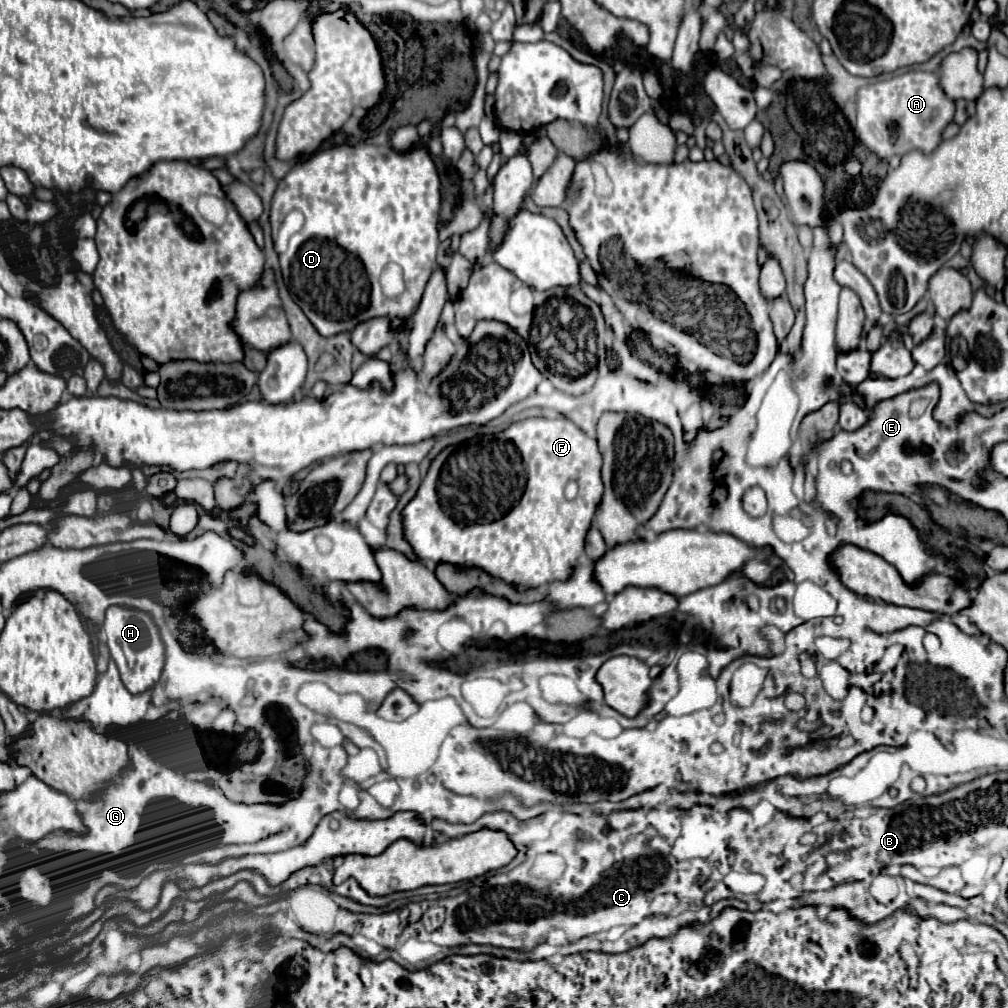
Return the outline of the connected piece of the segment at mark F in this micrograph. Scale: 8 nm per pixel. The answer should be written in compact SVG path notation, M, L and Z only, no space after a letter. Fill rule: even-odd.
M533 417L533 419L523 419L517 423L511 423L505 431L497 433L497 435L483 435L477 439L469 439L451 447L445 447L429 465L429 471L425 475L425 479L421 481L415 497L407 503L407 507L401 511L403 515L403 537L407 539L407 543L413 547L415 555L419 559L429 559L435 565L437 563L449 563L461 569L471 569L477 567L485 573L489 573L491 577L499 577L505 583L513 585L515 589L531 589L531 587L539 587L545 583L553 583L553 581L567 581L573 573L573 567L577 563L577 559L583 555L585 551L585 535L591 527L593 515L601 503L603 497L603 483L601 483L601 453L597 449L597 441L587 437L571 419L567 417L559 417L559 419L547 419L547 417ZM569 481L577 481L579 485L579 495L573 501L567 501L563 495L563 489Z

